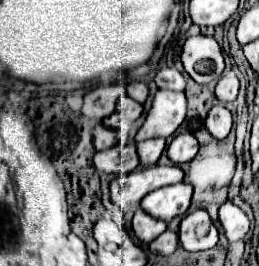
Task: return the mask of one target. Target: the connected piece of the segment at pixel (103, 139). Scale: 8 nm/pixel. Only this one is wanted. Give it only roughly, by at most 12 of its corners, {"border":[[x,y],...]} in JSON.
{"border":[[105,125],[93,129],[97,151],[117,145],[117,133]]}

